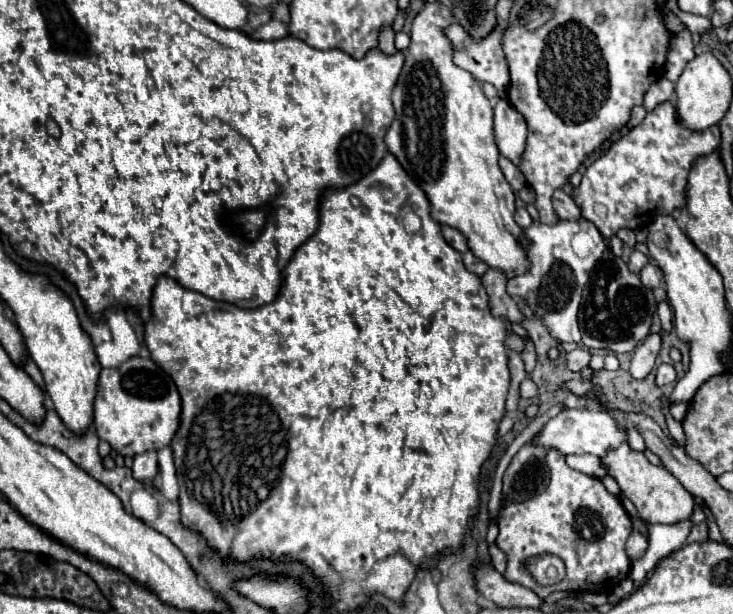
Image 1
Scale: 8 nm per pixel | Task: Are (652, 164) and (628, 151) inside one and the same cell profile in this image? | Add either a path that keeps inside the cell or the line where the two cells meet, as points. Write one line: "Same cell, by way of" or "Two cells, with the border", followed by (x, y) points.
Same cell, by way of (651, 165)

